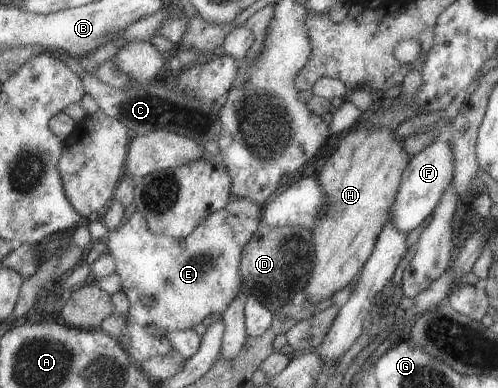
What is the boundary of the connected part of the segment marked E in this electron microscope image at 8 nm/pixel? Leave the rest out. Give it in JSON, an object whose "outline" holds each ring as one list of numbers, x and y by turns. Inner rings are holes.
{"outline":[[231,198,224,208,208,214,186,239,150,234,139,212,107,232,103,242,114,258,121,290,130,304,125,318,127,336,132,340,125,351,132,361,139,365,146,358,166,355,172,350,166,339,149,339,148,328,164,332,186,330,201,323,208,314,221,315,226,310,242,288,239,260,243,246,262,221,261,211,262,207,254,201],[142,297,152,299,152,305,144,305]]}

